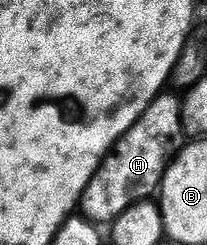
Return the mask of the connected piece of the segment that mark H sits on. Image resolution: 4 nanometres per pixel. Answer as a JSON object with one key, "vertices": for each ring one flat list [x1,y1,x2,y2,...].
{"vertices":[[168,95,156,97,156,101,145,110,142,118,138,118,138,122,134,122,134,126,126,130,123,138,98,166,94,178,90,178,78,208,87,219,97,225,111,225,130,206,157,195,160,183,164,180,164,169,172,163,186,140,181,97]]}

